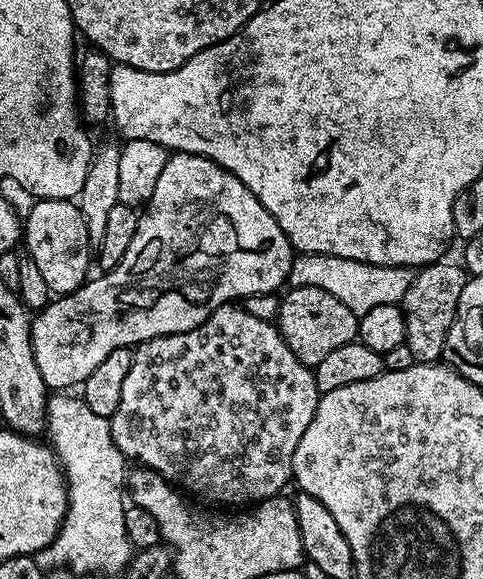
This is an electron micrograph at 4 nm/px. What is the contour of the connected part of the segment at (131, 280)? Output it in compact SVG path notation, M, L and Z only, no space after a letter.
M171 153L167 157L164 169L160 172L160 177L156 179L156 188L152 192L152 196L146 201L146 205L141 211L136 236L132 236L132 244L128 244L128 252L124 252L124 260L120 260L120 264L116 264L116 268L99 273L99 278L91 277L83 282L78 289L73 290L70 294L55 297L47 302L42 310L33 315L30 323L30 339L32 340L32 356L36 360L36 368L40 368L40 376L44 376L44 384L51 391L66 392L72 388L69 386L81 387L86 378L92 376L92 372L96 372L99 364L111 352L116 352L116 348L125 346L137 348L141 342L147 342L153 338L188 332L192 328L204 324L204 320L208 320L208 316L216 308L233 303L235 300L244 300L253 294L273 294L281 291L287 285L295 257L296 251L288 240L284 228L280 228L280 224L276 224L276 220L268 212L268 208L264 208L264 204L260 204L260 200L256 200L256 196L252 196L252 192L248 192L248 188L244 188L244 184L240 184L238 177L232 172L228 172L220 164L208 160L203 154Z

